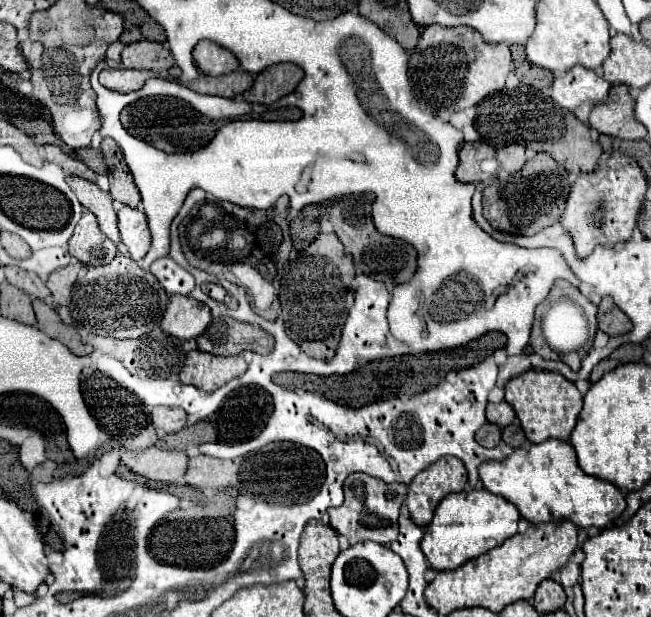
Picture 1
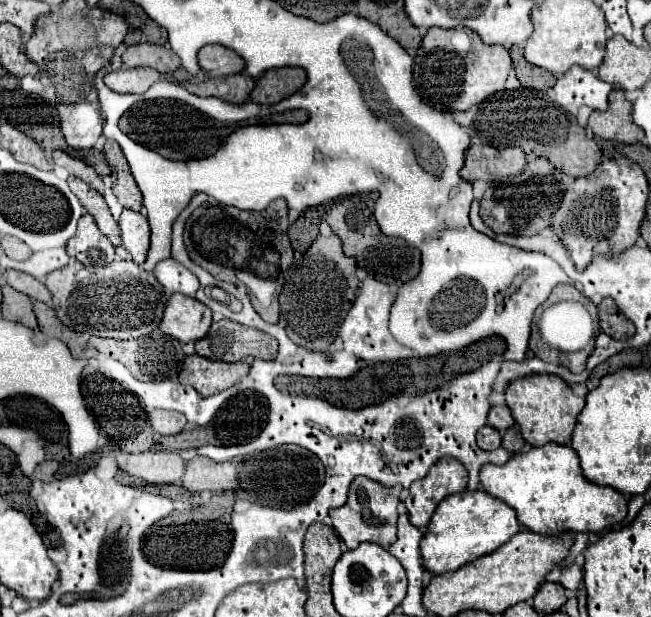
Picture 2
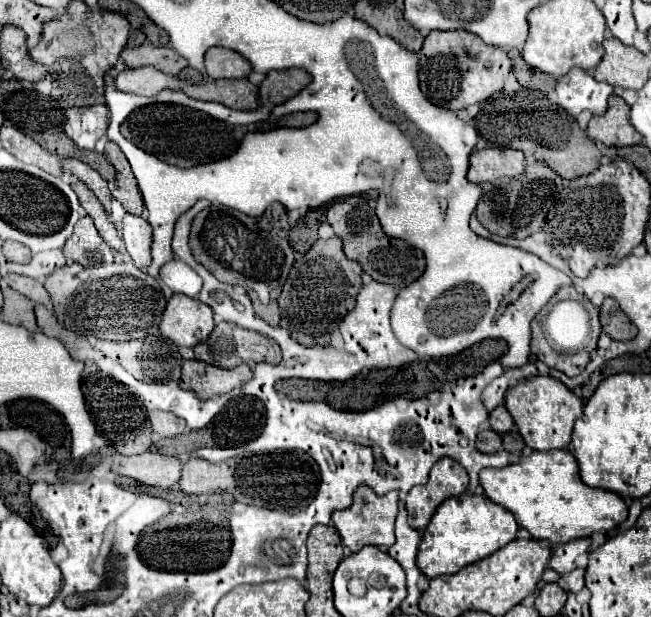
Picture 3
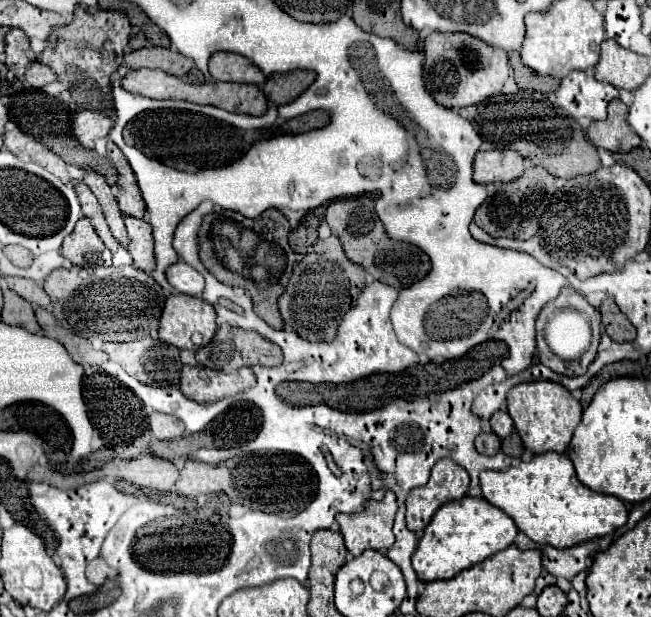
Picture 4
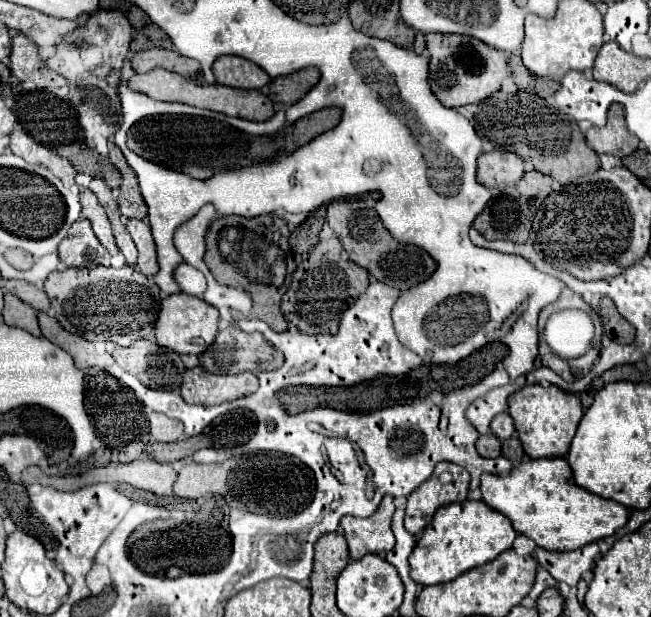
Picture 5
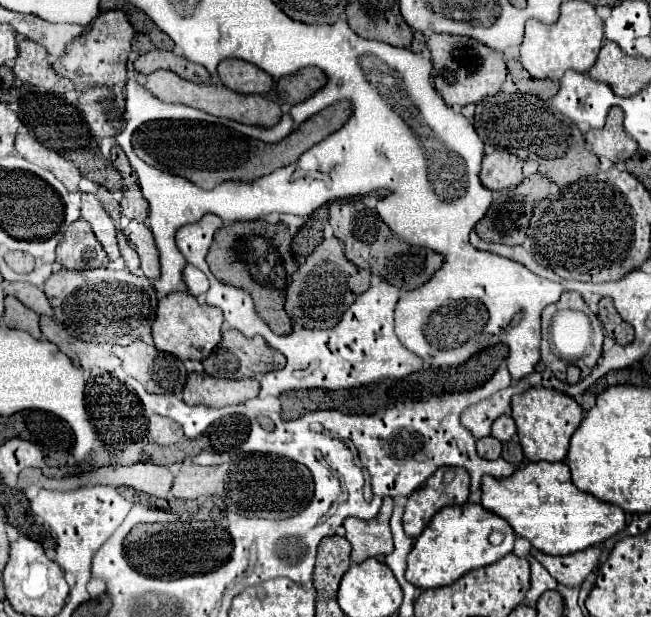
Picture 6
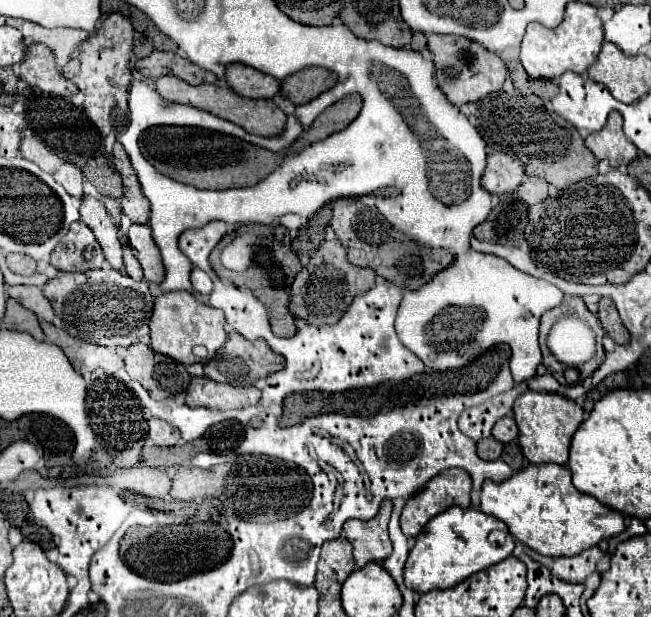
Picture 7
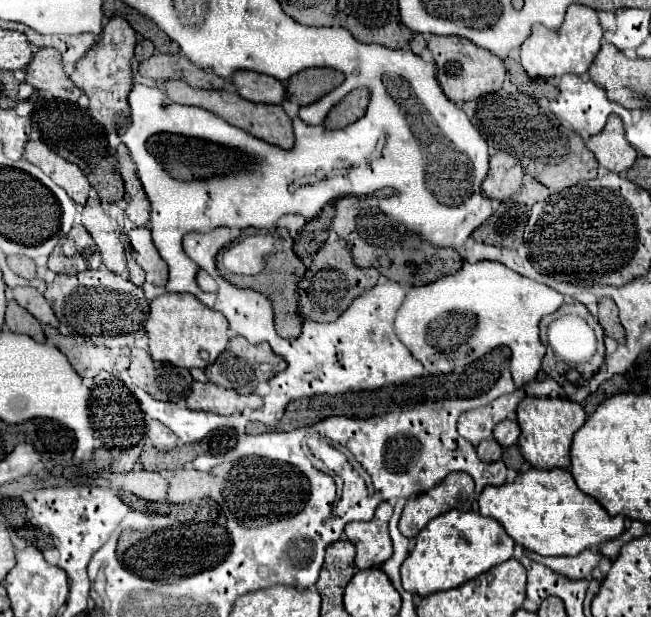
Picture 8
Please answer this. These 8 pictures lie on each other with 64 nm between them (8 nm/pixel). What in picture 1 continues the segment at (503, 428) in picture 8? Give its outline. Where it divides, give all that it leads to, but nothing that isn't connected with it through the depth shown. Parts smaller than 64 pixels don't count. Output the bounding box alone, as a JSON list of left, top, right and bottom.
[486,402,514,428]

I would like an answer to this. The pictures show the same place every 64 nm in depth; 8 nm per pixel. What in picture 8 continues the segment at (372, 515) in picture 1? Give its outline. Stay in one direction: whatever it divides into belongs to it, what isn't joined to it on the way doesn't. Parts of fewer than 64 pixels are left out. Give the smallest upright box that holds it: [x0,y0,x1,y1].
[346,502,392,568]

